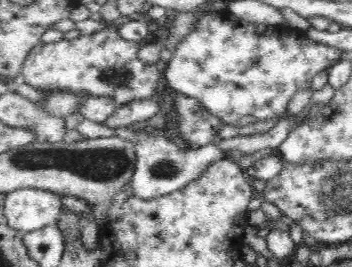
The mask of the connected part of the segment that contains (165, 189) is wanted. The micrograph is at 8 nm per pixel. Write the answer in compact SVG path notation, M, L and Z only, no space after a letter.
M134 134L128 139L136 148L136 167L133 178L131 179L131 188L137 198L146 201L158 198L164 199L168 194L175 191L183 190L196 179L200 179L202 174L211 166L211 163L217 162L224 158L224 152L215 146L215 142L206 144L196 150L182 150L174 142L163 136L155 134Z

